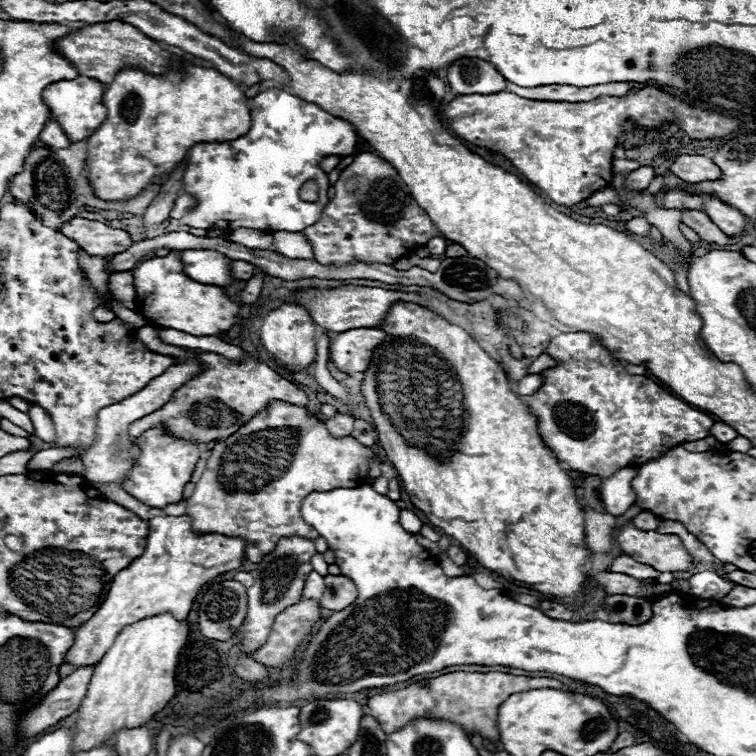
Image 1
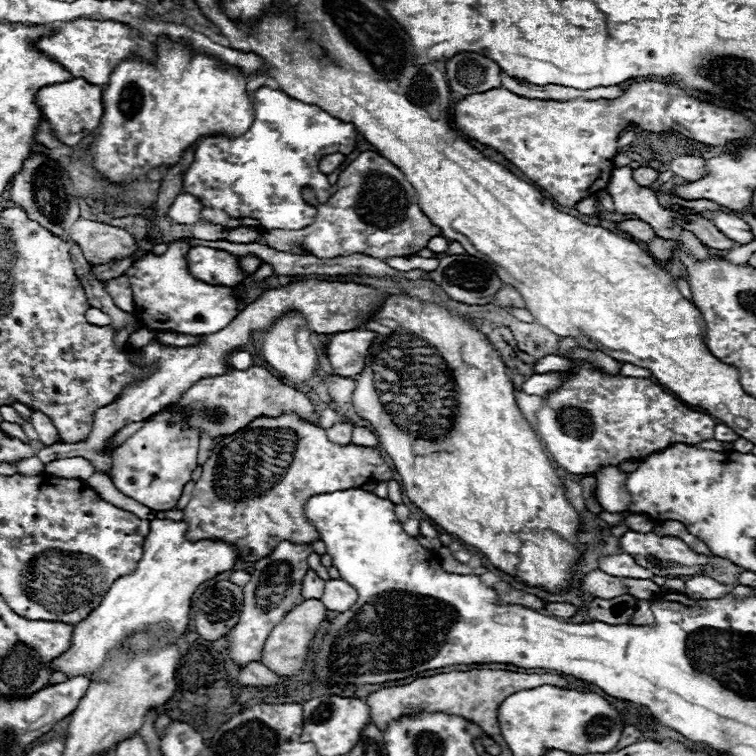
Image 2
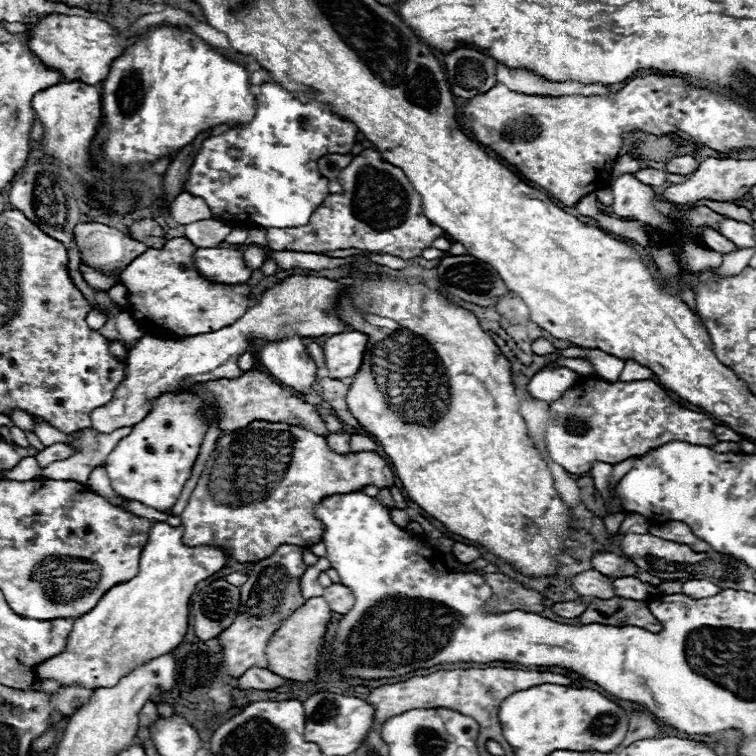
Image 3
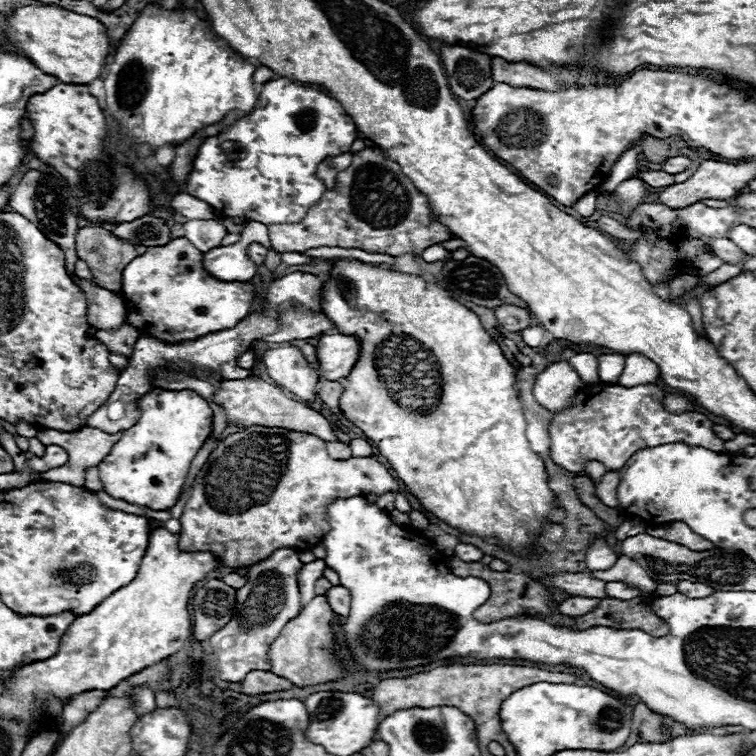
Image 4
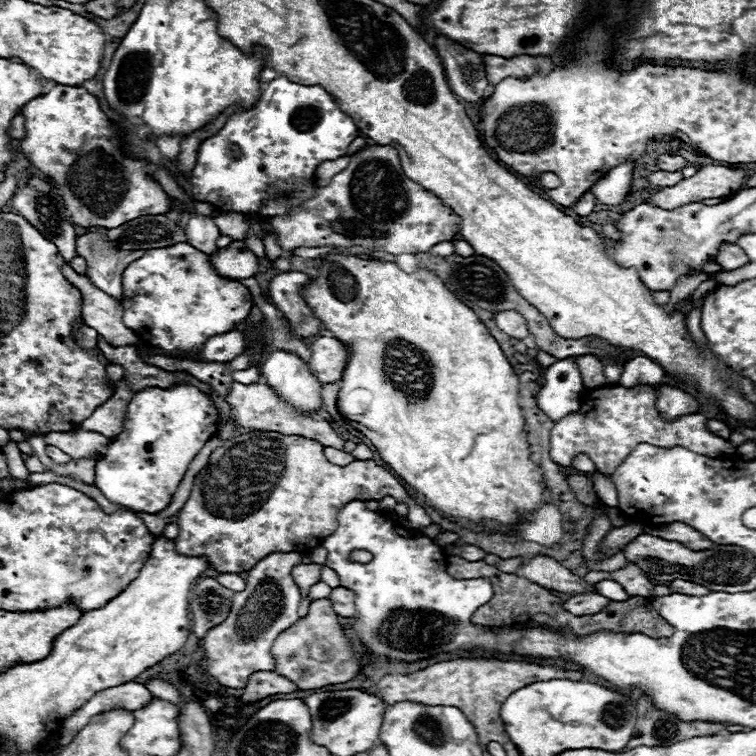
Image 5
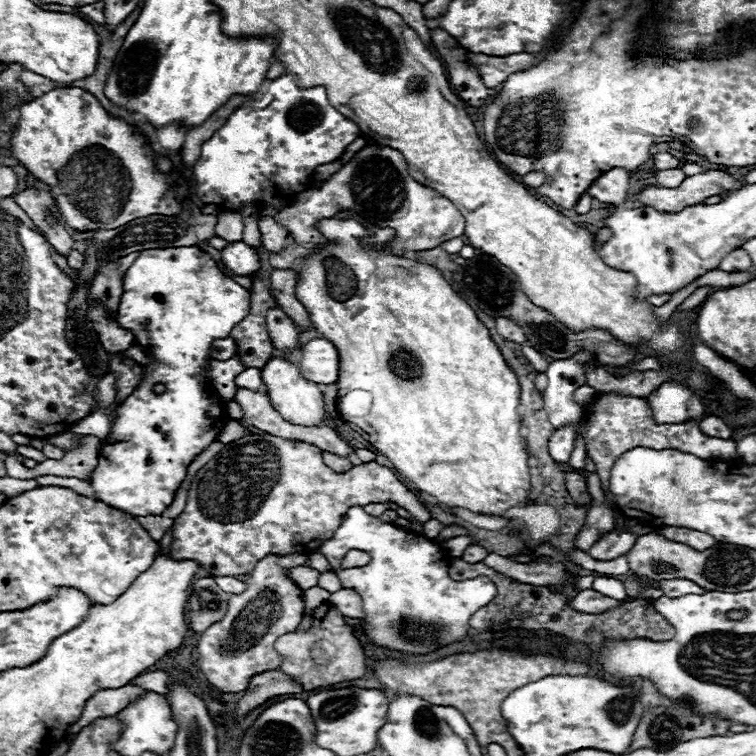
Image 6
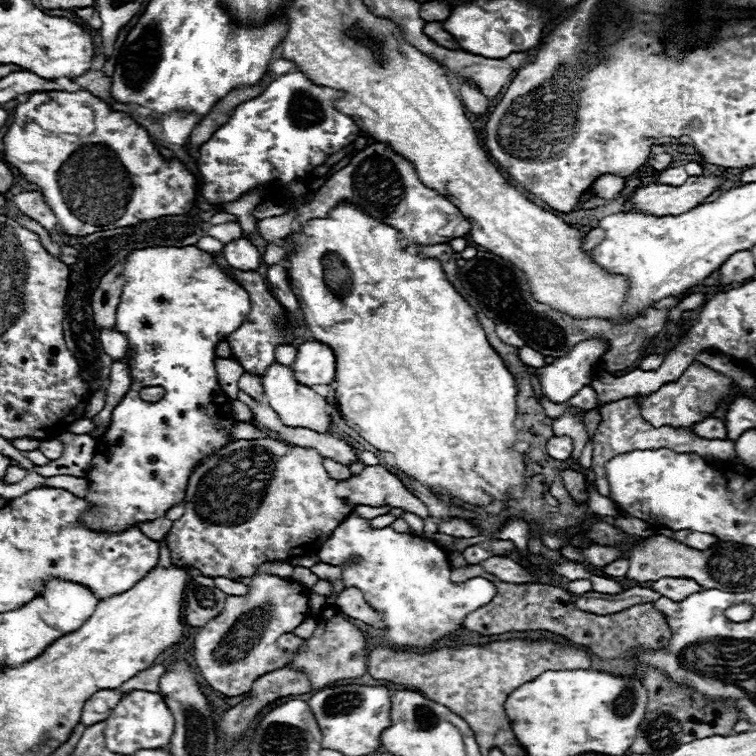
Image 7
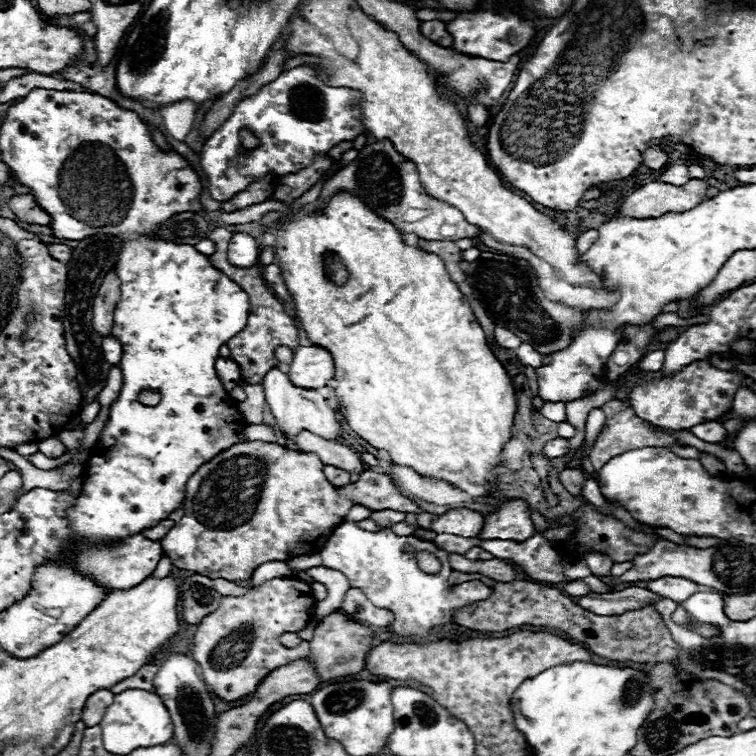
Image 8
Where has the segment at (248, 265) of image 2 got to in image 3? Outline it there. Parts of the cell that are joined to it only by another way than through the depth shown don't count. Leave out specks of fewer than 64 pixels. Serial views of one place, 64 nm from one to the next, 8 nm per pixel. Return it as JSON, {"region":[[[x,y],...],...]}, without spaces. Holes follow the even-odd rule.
{"region":[[[248,248],[246,252],[244,252],[244,262],[246,262],[246,266],[250,268],[250,270],[258,270],[262,264],[264,264],[264,252],[260,250],[260,248]]]}

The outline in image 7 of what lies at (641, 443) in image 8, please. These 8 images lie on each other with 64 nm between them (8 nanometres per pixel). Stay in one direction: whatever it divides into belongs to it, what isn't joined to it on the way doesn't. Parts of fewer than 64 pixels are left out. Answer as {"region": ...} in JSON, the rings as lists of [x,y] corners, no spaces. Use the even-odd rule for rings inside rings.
{"region":[[[622,398],[614,402],[606,402],[598,406],[600,410],[600,424],[592,436],[592,446],[594,446],[594,472],[596,472],[596,486],[602,496],[606,496],[608,490],[608,480],[606,480],[606,470],[602,464],[612,460],[618,454],[630,452],[630,450],[658,450],[658,448],[670,448],[674,452],[692,452],[702,458],[712,456],[720,460],[736,458],[734,442],[732,440],[706,440],[700,438],[692,428],[674,428],[674,426],[660,426],[654,428],[650,422],[646,422],[640,414],[640,402],[636,398]]]}

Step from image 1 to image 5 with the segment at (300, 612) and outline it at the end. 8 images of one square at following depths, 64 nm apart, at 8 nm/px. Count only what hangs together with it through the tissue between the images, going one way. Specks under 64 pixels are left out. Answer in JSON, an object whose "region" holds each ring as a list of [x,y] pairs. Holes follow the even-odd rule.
{"region":[[[328,598],[314,600],[308,608],[308,614],[296,624],[286,628],[272,644],[272,656],[276,660],[276,672],[292,680],[300,690],[322,688],[328,684],[348,682],[360,672],[360,664],[354,658],[350,640],[344,636],[342,626],[330,606]]]}

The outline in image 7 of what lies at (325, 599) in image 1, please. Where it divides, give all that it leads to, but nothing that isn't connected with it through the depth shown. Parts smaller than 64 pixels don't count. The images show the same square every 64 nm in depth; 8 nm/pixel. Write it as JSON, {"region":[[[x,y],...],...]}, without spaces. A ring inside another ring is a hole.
{"region":[[[346,588],[346,590],[342,590],[338,594],[338,598],[336,598],[336,606],[348,618],[356,618],[356,620],[362,620],[366,624],[380,622],[380,614],[374,612],[366,604],[366,600],[364,600],[362,592],[358,592],[358,588]]]}

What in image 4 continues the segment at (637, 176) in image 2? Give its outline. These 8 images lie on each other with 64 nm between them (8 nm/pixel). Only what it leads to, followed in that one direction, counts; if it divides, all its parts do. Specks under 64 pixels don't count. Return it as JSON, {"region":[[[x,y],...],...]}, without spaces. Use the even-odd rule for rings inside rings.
{"region":[[[646,170],[646,172],[640,172],[638,178],[642,182],[646,182],[648,186],[654,186],[654,188],[662,188],[662,186],[674,184],[674,176],[668,174],[668,172],[662,172],[662,170]]]}

